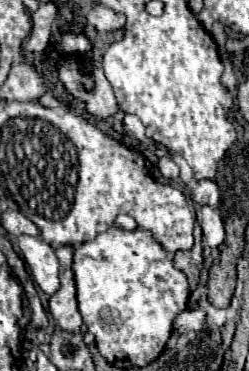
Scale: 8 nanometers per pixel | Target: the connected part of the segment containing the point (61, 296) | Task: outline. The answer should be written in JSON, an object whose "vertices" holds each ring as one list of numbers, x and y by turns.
{"vertices":[[64,246,56,250,56,256,60,262,60,288,56,294,50,296,48,308,58,328,78,334,82,332,82,316,78,312,78,302,76,302,76,286,72,274,72,248]]}

